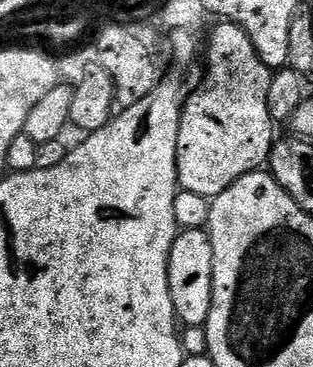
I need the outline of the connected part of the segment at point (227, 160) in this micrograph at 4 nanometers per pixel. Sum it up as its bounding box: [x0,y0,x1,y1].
[178,22,276,198]

